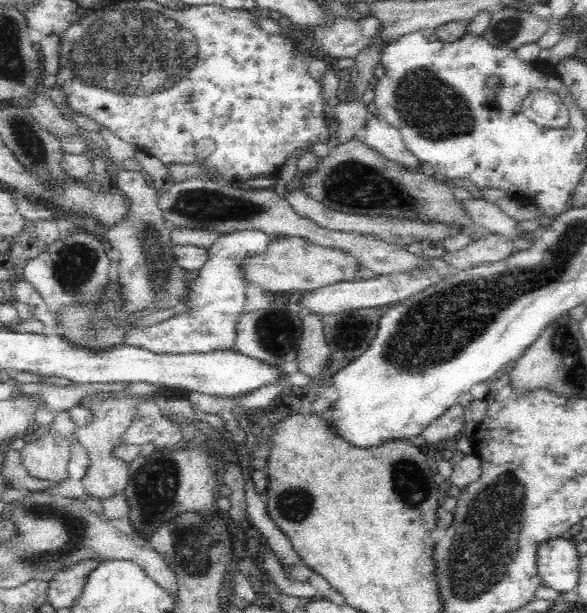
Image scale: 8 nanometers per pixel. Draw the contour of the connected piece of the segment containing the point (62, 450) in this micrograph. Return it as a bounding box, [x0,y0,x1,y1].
[21,433,70,482]

